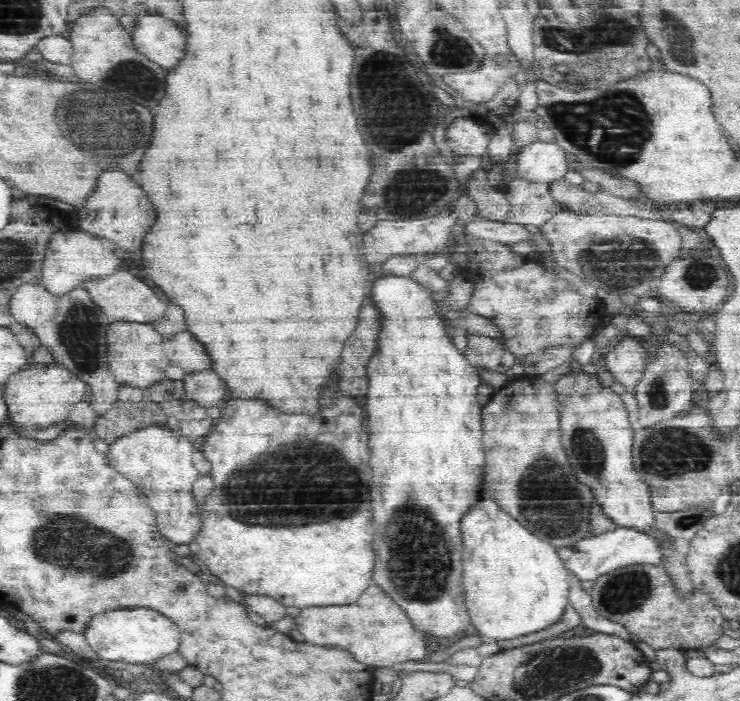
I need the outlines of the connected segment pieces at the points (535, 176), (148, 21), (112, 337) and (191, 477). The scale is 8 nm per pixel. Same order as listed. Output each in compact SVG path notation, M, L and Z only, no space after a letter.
M536 142L525 146L517 158L517 172L524 180L553 182L569 170L571 157L556 142Z
M148 14L148 16L144 16L140 22L135 24L140 24L140 28L136 28L134 34L132 34L134 36L134 46L142 54L148 56L150 60L164 68L170 68L170 66L174 66L174 62L178 62L178 58L182 58L186 40L184 40L182 30L174 22L166 20L164 16L158 16L158 14Z
M112 321L108 326L105 346L107 347L108 368L115 381L135 388L147 388L166 378L166 370L172 362L166 353L165 340L166 336L160 334L152 323Z
M152 425L117 438L110 444L108 462L131 480L148 500L158 530L173 543L188 543L199 528L199 512L193 500L192 484L200 475L192 462L192 437L166 426Z

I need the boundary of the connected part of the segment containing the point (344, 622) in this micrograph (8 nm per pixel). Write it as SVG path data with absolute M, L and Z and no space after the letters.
M374 582L366 587L366 590L358 597L356 602L344 605L302 606L298 614L292 616L292 618L294 619L295 628L304 636L306 642L341 646L366 664L392 666L396 662L423 661L429 654L429 647L425 642L425 638L418 635L418 633L414 633L406 613L402 612L400 606L392 602L386 594L382 594L382 590Z

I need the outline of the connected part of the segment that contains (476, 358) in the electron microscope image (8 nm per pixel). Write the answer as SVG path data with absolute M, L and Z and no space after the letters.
M468 333L466 350L463 352L473 368L483 368L504 373L516 362L516 357L508 352L497 338Z

